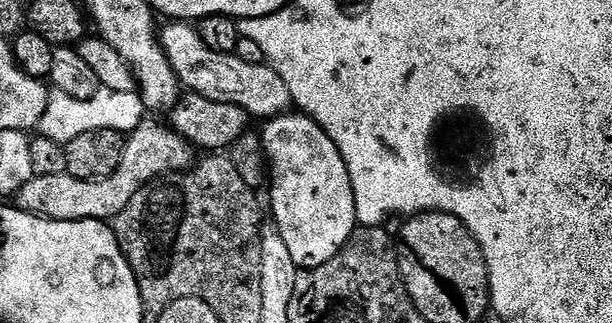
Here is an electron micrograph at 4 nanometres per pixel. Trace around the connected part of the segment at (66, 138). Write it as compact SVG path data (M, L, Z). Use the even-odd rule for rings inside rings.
M53 89L47 99L47 111L43 111L43 119L39 126L40 136L51 139L60 145L66 145L71 139L76 139L78 135L85 134L86 131L119 131L126 135L132 133L135 127L139 127L141 121L146 120L147 110L141 94L128 93L127 91L102 91L96 93L91 99L71 99L71 95L63 95L63 91Z

